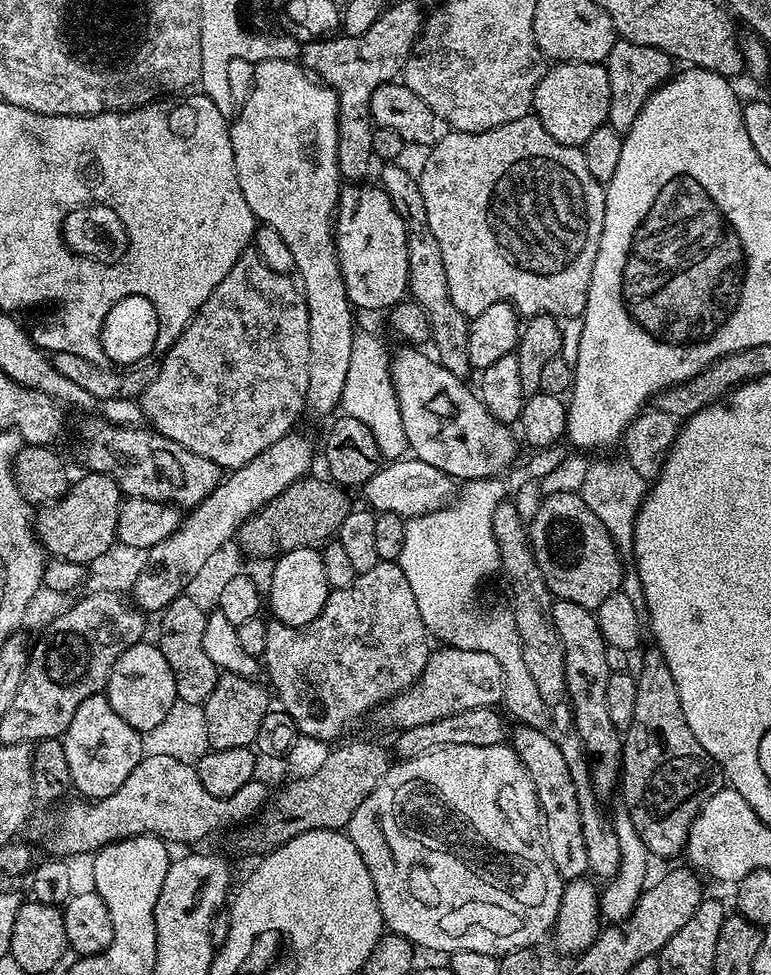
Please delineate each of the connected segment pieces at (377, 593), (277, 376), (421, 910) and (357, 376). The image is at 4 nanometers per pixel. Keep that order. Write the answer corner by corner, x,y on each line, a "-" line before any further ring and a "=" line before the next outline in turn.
379,560
374,570
366,573
368,584
357,582
348,588
331,589
326,606
314,622
306,626
286,626
272,618
267,621
268,650
272,656
271,691
280,699
279,707
294,718
301,737
312,740
339,741
351,724
383,706
392,697
411,688
422,674
430,655
428,627
422,622
414,590
395,560
=
255,250
243,252
234,262
230,274
222,278
222,282
206,298
206,302
196,311
196,317
182,330
182,334
173,344
167,345
164,361
158,364
156,377
146,386
146,390
138,398
140,408
144,411
145,419
155,431
161,432
166,438
178,442
186,450
198,454
202,458
210,458
222,470
231,470
246,466
250,458
258,458
266,446
274,446
278,438
288,435
297,427
296,419
305,415
308,403
308,387
310,386
310,322
308,321
308,307
304,301
304,293
298,287
297,281
291,275
283,276
275,272
=
507,743
494,746
446,746
435,748
434,751
422,754
418,758
393,763
382,782
378,782
378,786
370,794
370,798
366,798
366,802
362,802
358,810
354,810
354,818
350,818
346,834
352,839
354,846
358,846
358,854
362,854
362,862
366,862
366,870
370,870
385,929
389,933
396,933
408,939
417,949
429,948
432,952
444,952
443,954
451,954
458,950
478,950
482,954
499,958
505,952
539,945
539,940
547,932
549,935
553,931
565,881
560,880
561,869
556,867
551,851
541,839
542,813
534,782
530,778
527,766
=
363,330
357,331
350,346
350,370
346,370
346,386
342,386
340,408
343,415
358,418
374,434
381,457
389,461
401,459
409,451
406,430
402,430
402,410
398,410
398,398
392,381
390,352
376,336

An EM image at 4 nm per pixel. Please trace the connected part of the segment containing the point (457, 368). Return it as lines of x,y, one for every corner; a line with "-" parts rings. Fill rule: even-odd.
388,162
383,165
384,168
380,172
379,187
384,189
384,193
390,198
390,202
394,206
394,210
398,210
398,214
404,219
404,225
408,228
406,234
406,254
408,255
408,292
411,299
418,302
418,306
422,306
422,310
426,310
426,318
430,318
430,330
432,331
431,347
436,347
434,351
435,359
446,370
450,370
454,375
461,378
467,377
470,372
470,334
468,326
469,317
462,314
462,310
458,310
458,306
454,306
454,298
450,298
450,286
446,282
446,266
442,262
442,250
438,246
438,238
434,238
434,233
430,231
430,222
426,222
426,202
422,198
422,190
420,189
419,179
415,175
412,176
401,165
396,162

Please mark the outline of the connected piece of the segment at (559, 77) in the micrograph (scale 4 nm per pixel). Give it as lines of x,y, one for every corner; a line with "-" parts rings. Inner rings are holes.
556,62
545,71
542,82
534,90
532,99
532,112
536,119
546,126
546,130
558,142
566,146
580,148
594,134
594,130
605,127
608,122
608,111
610,110
610,78
608,69
603,63
598,64
570,64
567,62

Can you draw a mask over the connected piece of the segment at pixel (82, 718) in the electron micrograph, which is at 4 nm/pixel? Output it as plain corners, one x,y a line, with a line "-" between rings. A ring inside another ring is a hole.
97,694
86,698
86,702
78,706
74,719
62,737
73,789
92,802
99,802
114,794
114,790
118,790
118,786
130,778
130,770
134,770
134,766
138,766
145,756
144,740
145,737
136,732
130,722
122,722
122,718
114,714
114,706
110,706
107,695

